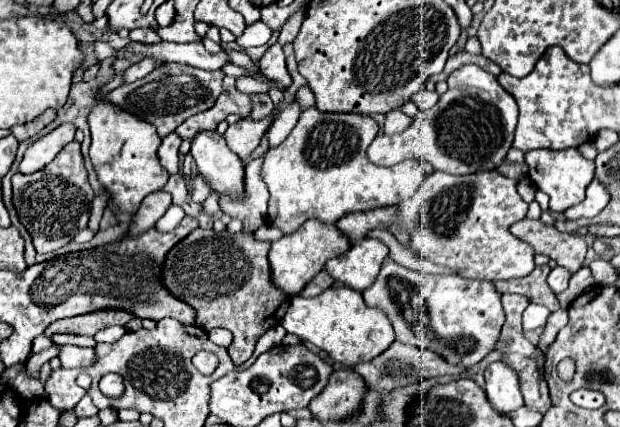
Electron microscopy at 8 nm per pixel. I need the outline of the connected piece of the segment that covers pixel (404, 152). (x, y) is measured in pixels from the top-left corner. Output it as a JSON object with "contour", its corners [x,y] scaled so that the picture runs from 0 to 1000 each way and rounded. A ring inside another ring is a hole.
{"contour":[[[747,152],[724,185],[724,213],[708,227],[705,246],[676,260],[666,288],[640,316],[608,316],[592,349],[605,386],[637,386],[653,372],[685,372],[705,400],[727,410],[776,405],[805,391],[827,335],[834,293],[834,241],[805,204],[802,185],[773,152]]]}

